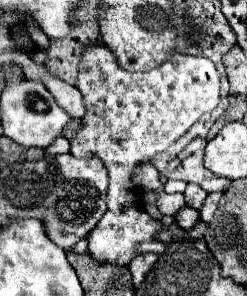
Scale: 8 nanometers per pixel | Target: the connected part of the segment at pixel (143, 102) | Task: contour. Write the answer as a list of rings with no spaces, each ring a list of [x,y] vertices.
[[[93,46],[81,52],[81,68],[77,74],[77,88],[83,94],[85,116],[81,118],[81,128],[71,138],[69,152],[77,158],[97,156],[109,172],[109,192],[107,192],[107,212],[89,234],[89,254],[99,262],[113,262],[127,266],[133,256],[137,256],[137,244],[153,240],[161,230],[161,222],[153,220],[139,200],[139,194],[131,182],[131,172],[139,162],[151,160],[157,152],[171,146],[181,134],[187,132],[203,114],[211,112],[219,102],[219,74],[215,64],[207,58],[175,54],[157,68],[149,72],[127,72],[123,70],[107,46]]]

